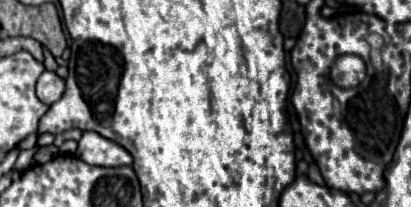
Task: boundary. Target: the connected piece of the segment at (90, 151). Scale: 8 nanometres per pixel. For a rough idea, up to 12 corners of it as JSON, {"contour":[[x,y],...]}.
{"contour":[[84,132],[76,156],[92,166],[130,166],[132,156],[96,132]]}

